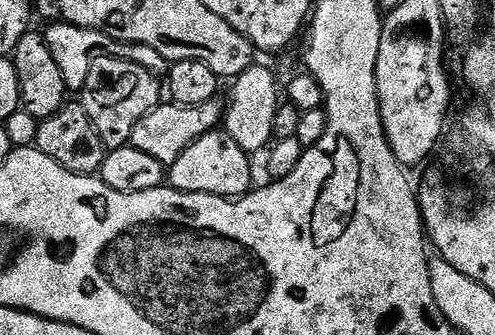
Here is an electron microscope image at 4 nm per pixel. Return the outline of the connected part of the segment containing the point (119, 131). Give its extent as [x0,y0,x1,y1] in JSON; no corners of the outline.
[81,56,160,149]

